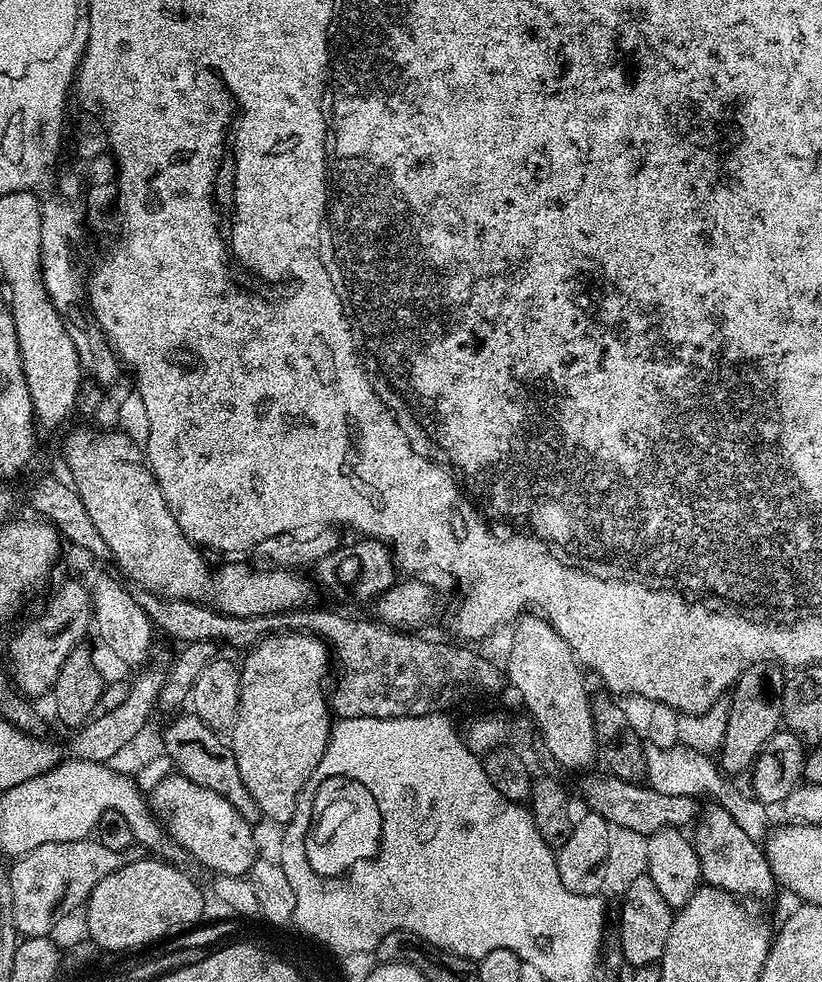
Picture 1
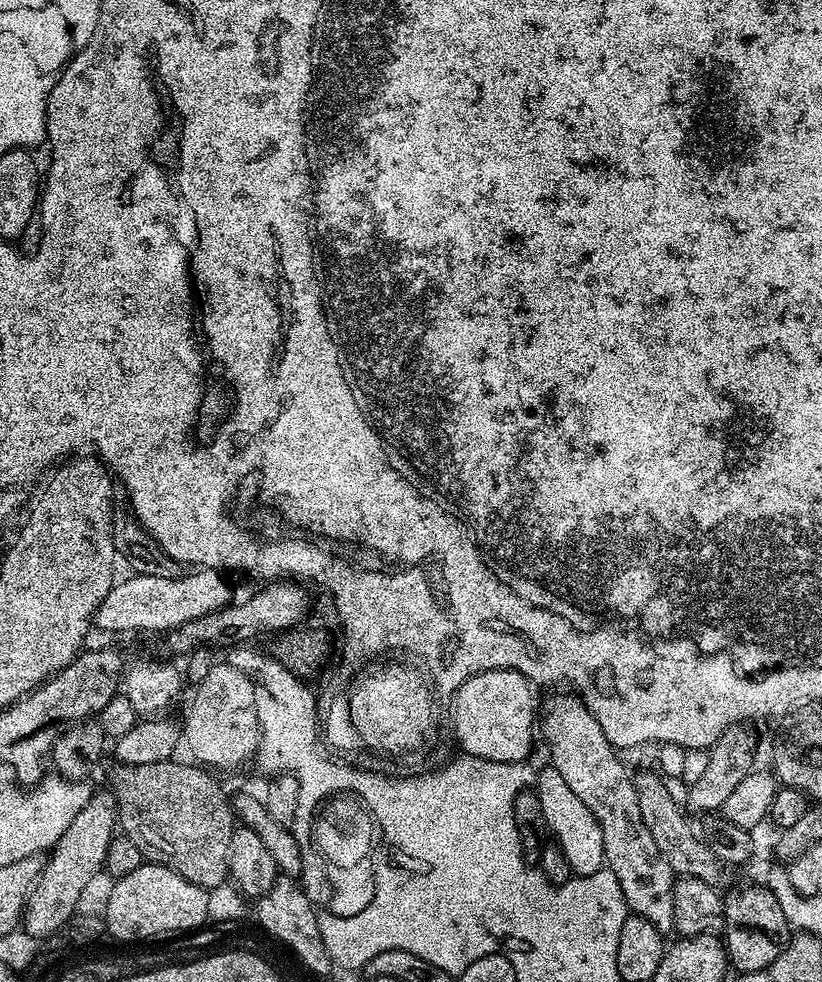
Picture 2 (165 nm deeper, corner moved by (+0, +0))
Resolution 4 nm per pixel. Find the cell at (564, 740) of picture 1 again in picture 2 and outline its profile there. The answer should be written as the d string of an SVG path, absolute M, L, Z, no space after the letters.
M568 694L569 696L552 696L544 704L544 740L548 743L548 752L552 755L550 760L551 767L556 768L558 774L562 774L562 779L570 786L570 789L574 790L574 793L578 796L579 801L583 803L590 810L591 814L594 814L594 818L598 822L598 826L602 830L602 842L604 843L604 858L606 861L606 867L614 874L614 878L618 878L618 886L622 886L622 894L624 895L624 901L628 904L629 913L646 918L646 922L650 922L659 930L662 934L671 933L674 928L674 890L673 885L677 882L677 877L672 872L669 863L665 858L662 858L661 851L657 849L657 844L650 838L650 833L646 830L646 825L642 822L641 811L638 810L638 799L635 793L635 786L633 784L633 777L628 774L624 769L624 764L619 760L617 749L612 747L612 744L606 738L606 734L602 734L602 726L598 726L598 722L590 714L590 710L584 705L584 703L578 699L575 695Z

